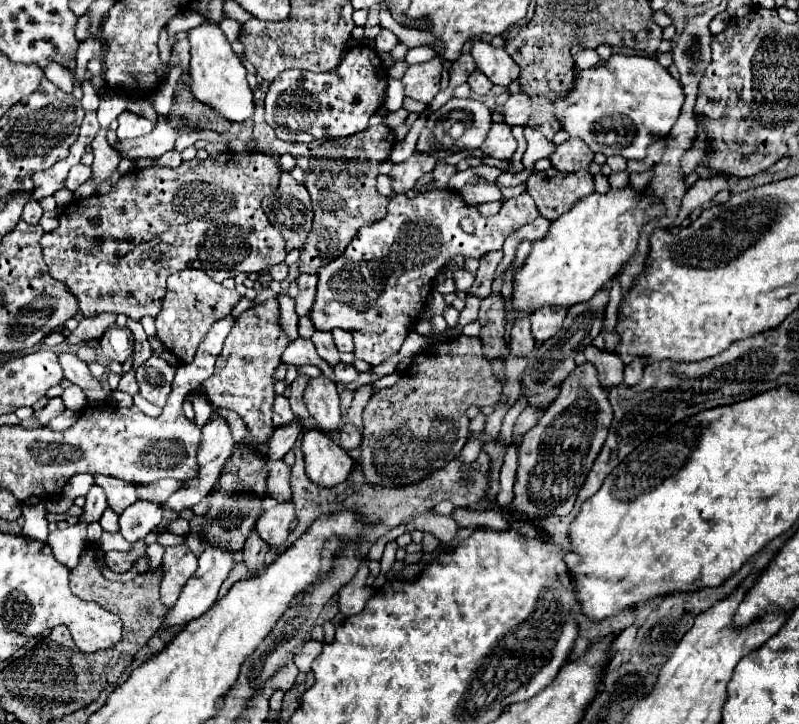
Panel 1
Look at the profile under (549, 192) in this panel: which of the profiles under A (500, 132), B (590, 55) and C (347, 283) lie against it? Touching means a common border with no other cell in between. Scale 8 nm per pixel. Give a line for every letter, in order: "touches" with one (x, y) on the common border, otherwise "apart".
A: apart
B: apart
C: touches (534, 202)

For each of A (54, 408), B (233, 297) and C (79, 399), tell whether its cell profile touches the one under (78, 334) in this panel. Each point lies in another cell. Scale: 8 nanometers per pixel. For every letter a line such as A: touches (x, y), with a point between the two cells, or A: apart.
A: apart
B: apart
C: apart

